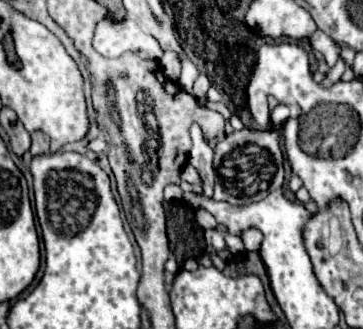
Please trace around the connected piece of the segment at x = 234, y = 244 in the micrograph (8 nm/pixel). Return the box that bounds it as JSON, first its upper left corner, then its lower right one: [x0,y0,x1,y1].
[224,232,246,256]

